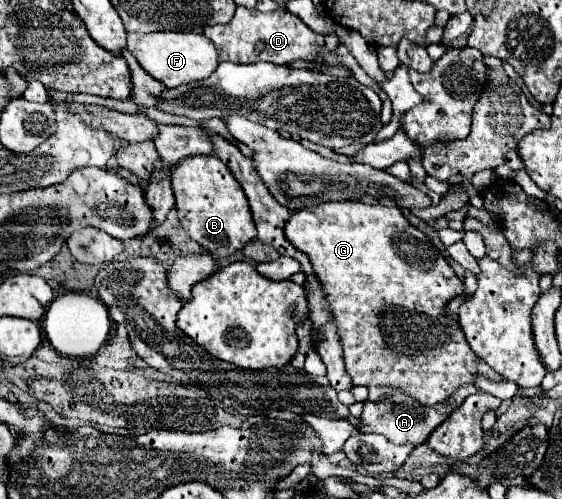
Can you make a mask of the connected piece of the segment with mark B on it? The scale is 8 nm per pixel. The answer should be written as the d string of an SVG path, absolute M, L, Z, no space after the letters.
M190 155L178 161L170 171L170 179L172 179L172 191L176 197L176 209L182 227L196 243L202 245L204 251L212 253L212 257L228 257L234 251L242 249L246 243L256 239L256 227L252 221L248 199L240 189L240 183L232 177L232 171L216 155Z

